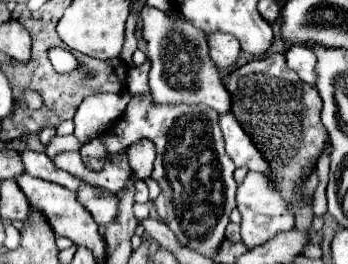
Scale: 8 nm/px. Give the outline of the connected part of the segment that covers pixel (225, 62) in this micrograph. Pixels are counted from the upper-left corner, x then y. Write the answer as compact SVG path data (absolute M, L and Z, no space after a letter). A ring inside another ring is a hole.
M216 32L208 36L208 46L210 46L210 58L218 70L226 70L232 66L238 56L240 56L240 44L234 36L226 32Z

